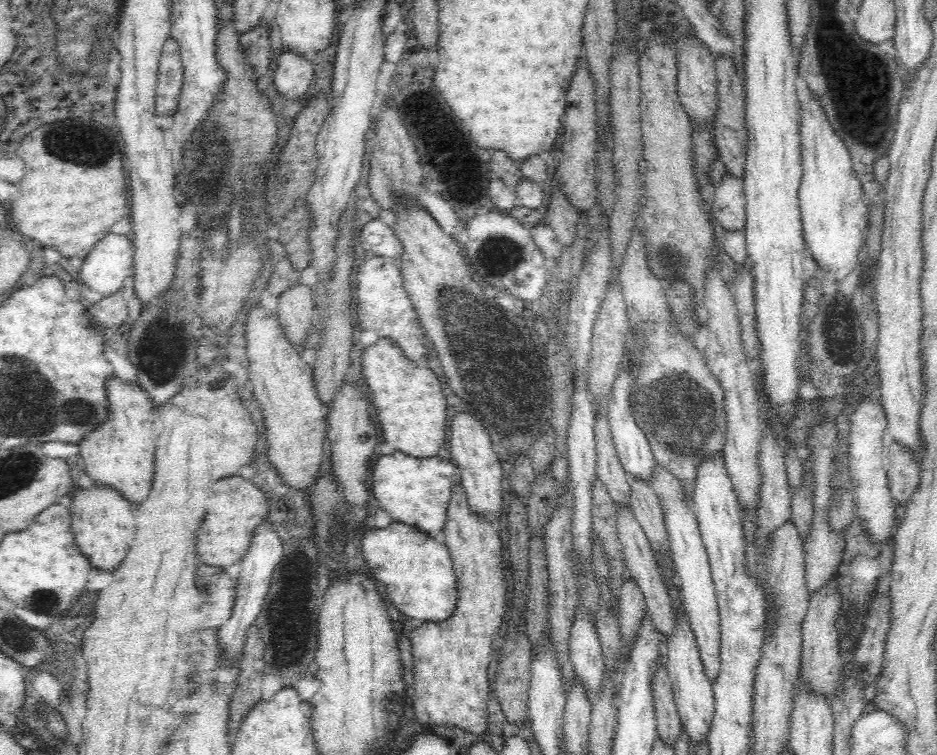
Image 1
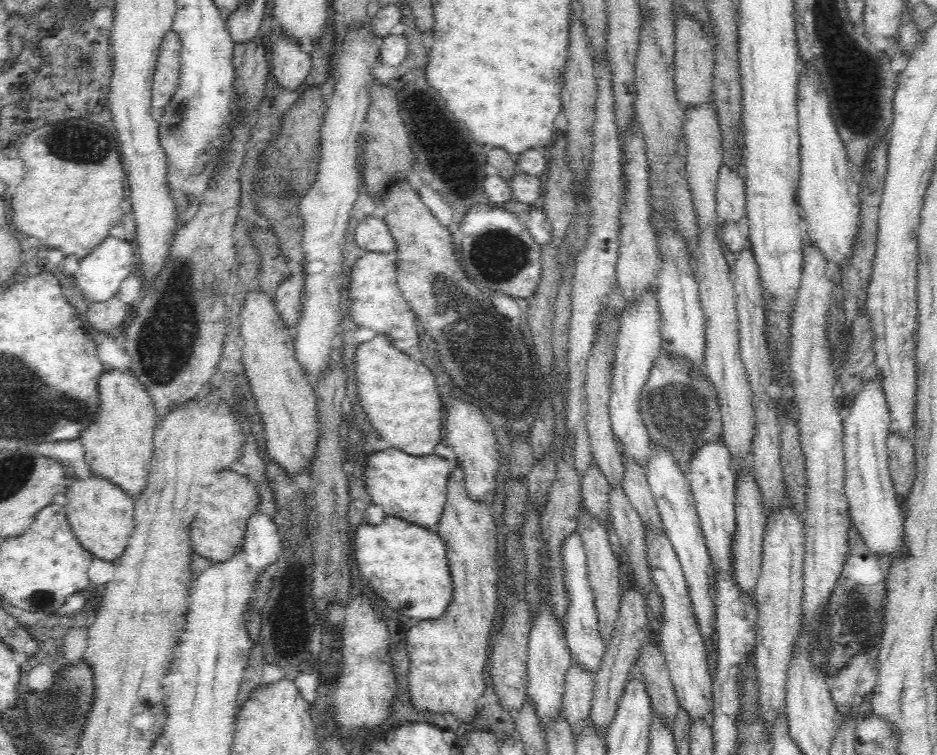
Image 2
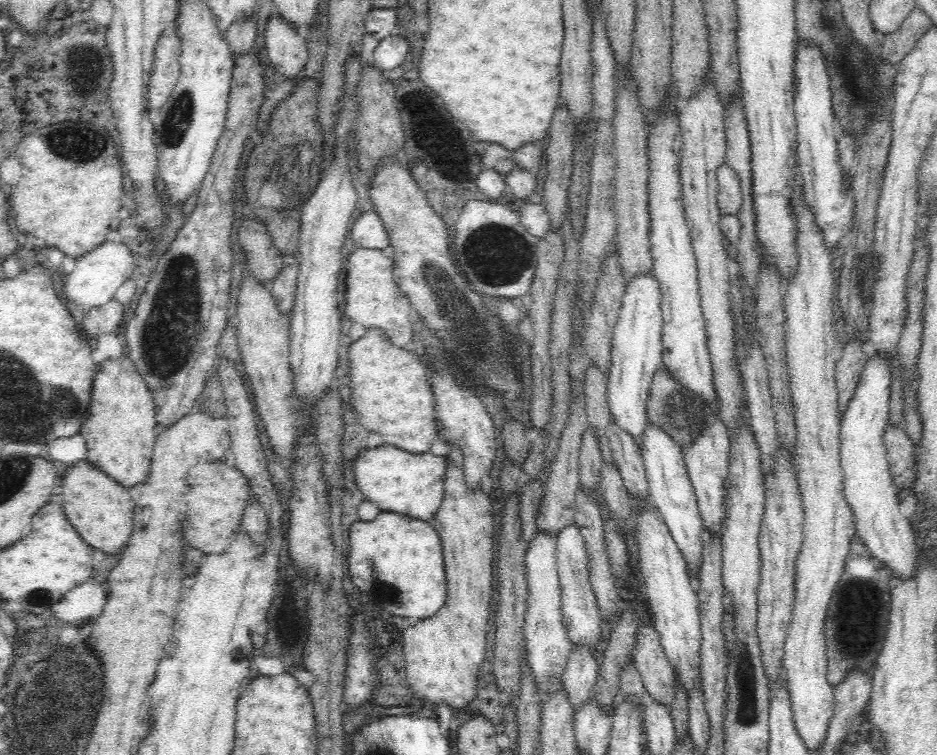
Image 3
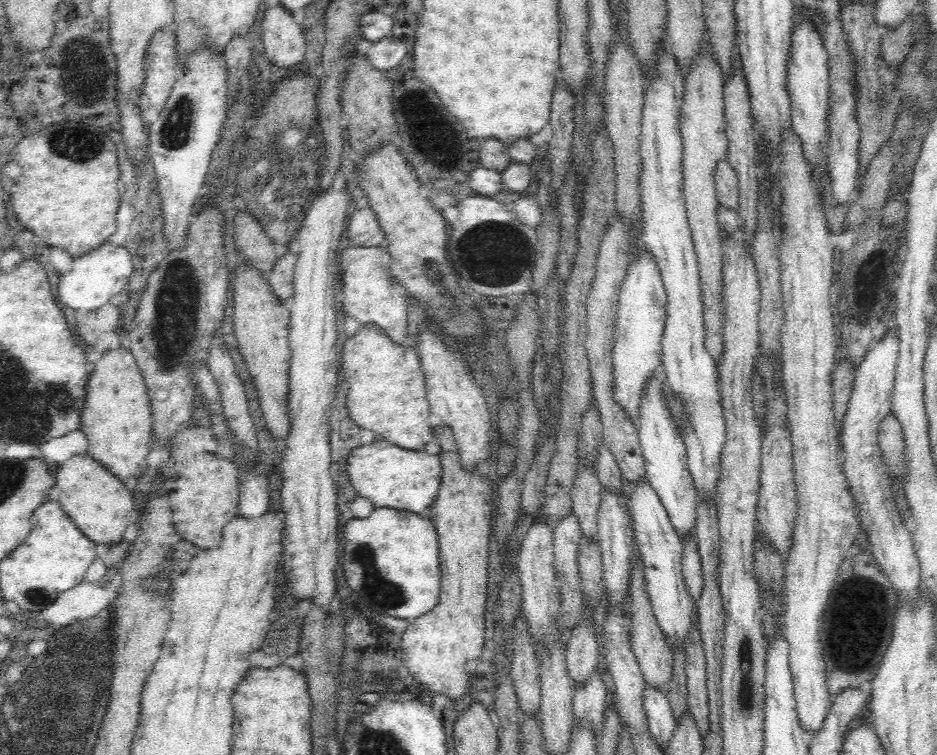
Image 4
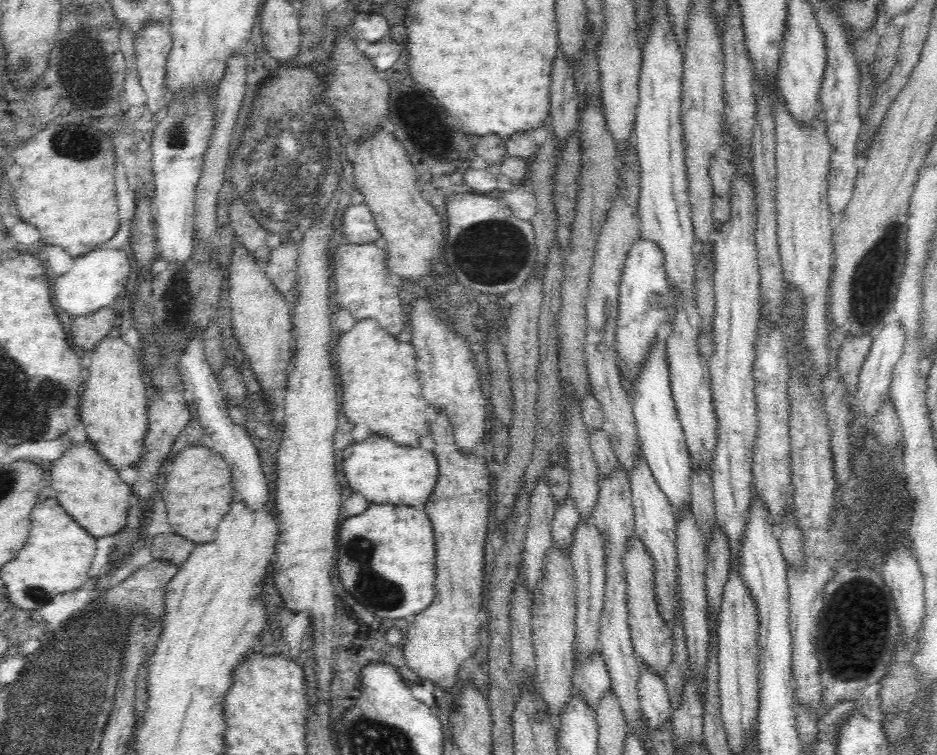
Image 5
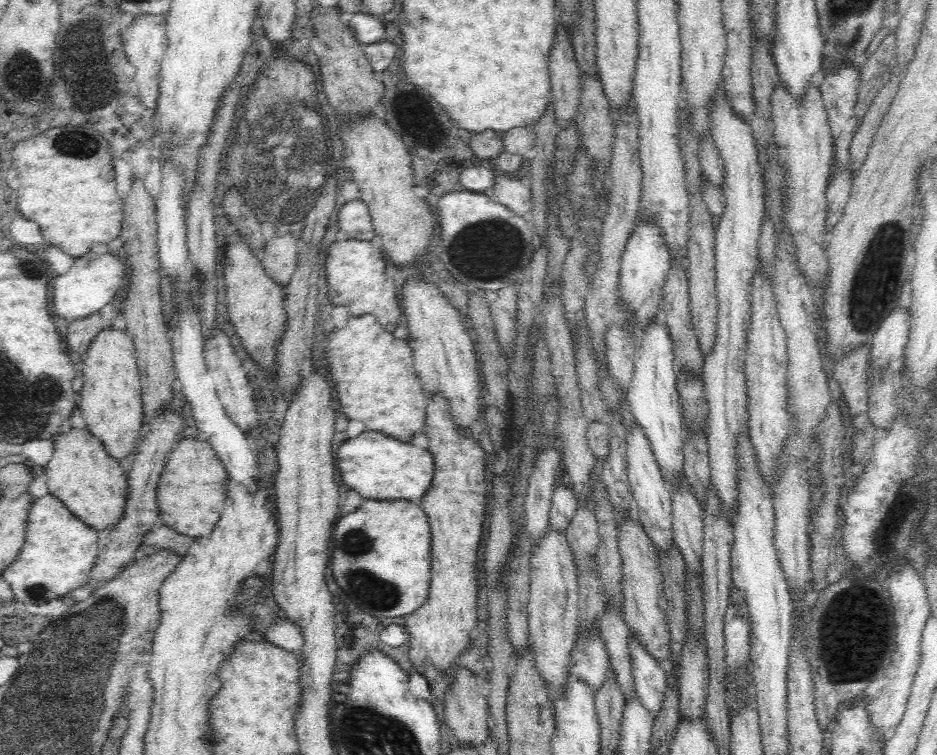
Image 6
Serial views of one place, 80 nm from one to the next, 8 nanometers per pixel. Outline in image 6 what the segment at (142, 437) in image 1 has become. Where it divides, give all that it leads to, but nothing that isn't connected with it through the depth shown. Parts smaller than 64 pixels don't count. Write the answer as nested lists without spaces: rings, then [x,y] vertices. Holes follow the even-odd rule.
[[[104,326],[82,355],[82,391],[77,406],[82,411],[86,428],[102,441],[112,458],[120,460],[130,454],[142,428],[142,395],[136,366],[134,344],[126,330]]]

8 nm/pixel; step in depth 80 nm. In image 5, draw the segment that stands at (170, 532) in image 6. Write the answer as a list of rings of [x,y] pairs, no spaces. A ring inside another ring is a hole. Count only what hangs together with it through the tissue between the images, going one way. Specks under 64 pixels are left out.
[[[173,533],[158,534],[147,540],[147,548],[153,559],[172,560],[178,563],[180,568],[182,563],[186,563],[188,556],[195,548],[194,542]]]

